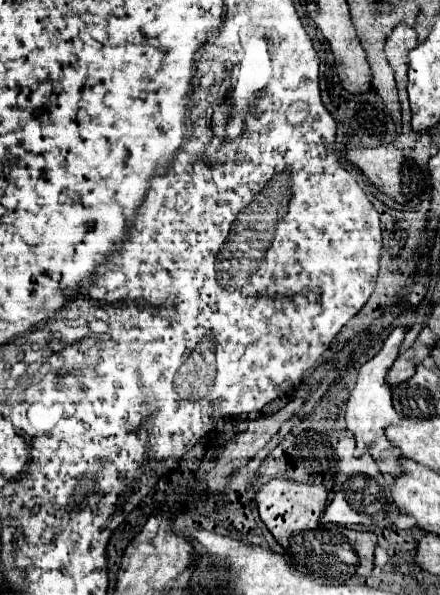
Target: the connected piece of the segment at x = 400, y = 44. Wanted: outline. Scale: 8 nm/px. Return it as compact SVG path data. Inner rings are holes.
M399 23L391 35L385 41L385 55L389 59L391 69L395 71L395 81L399 89L399 103L409 103L407 101L407 53L417 45L417 33L413 27Z

